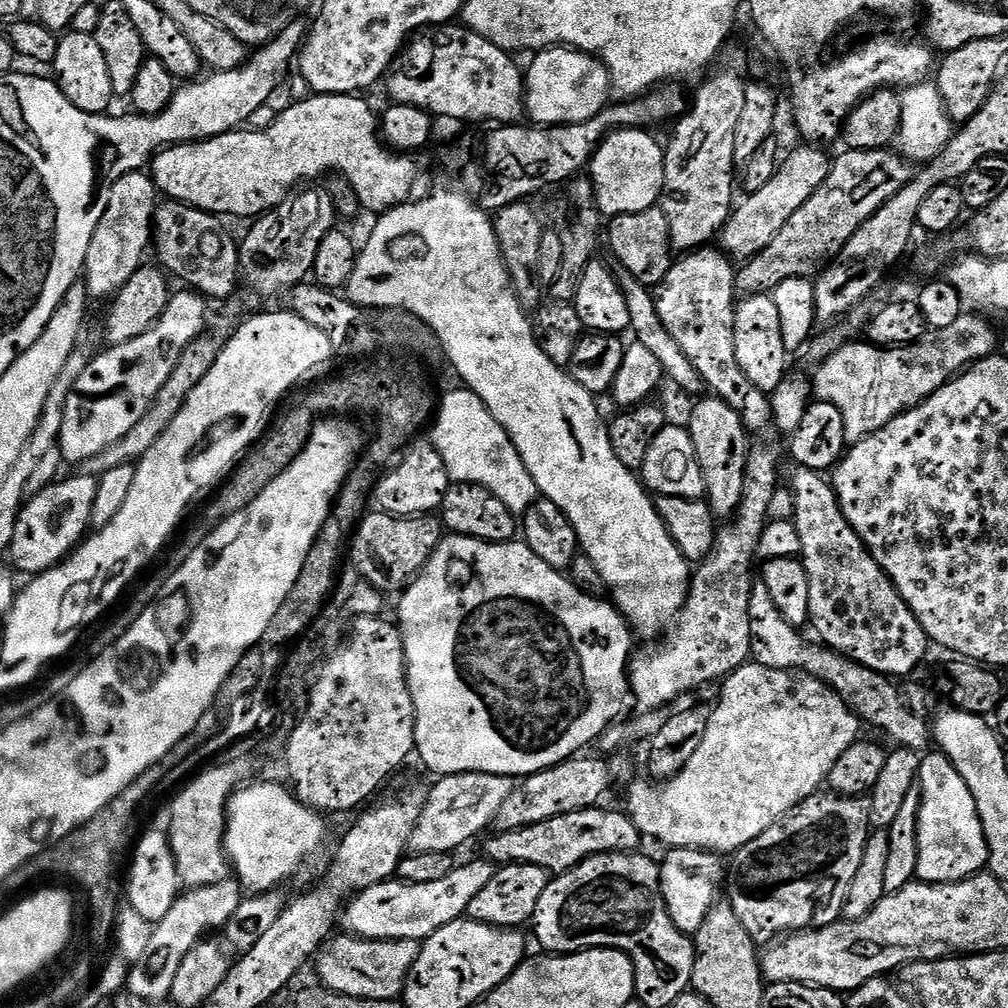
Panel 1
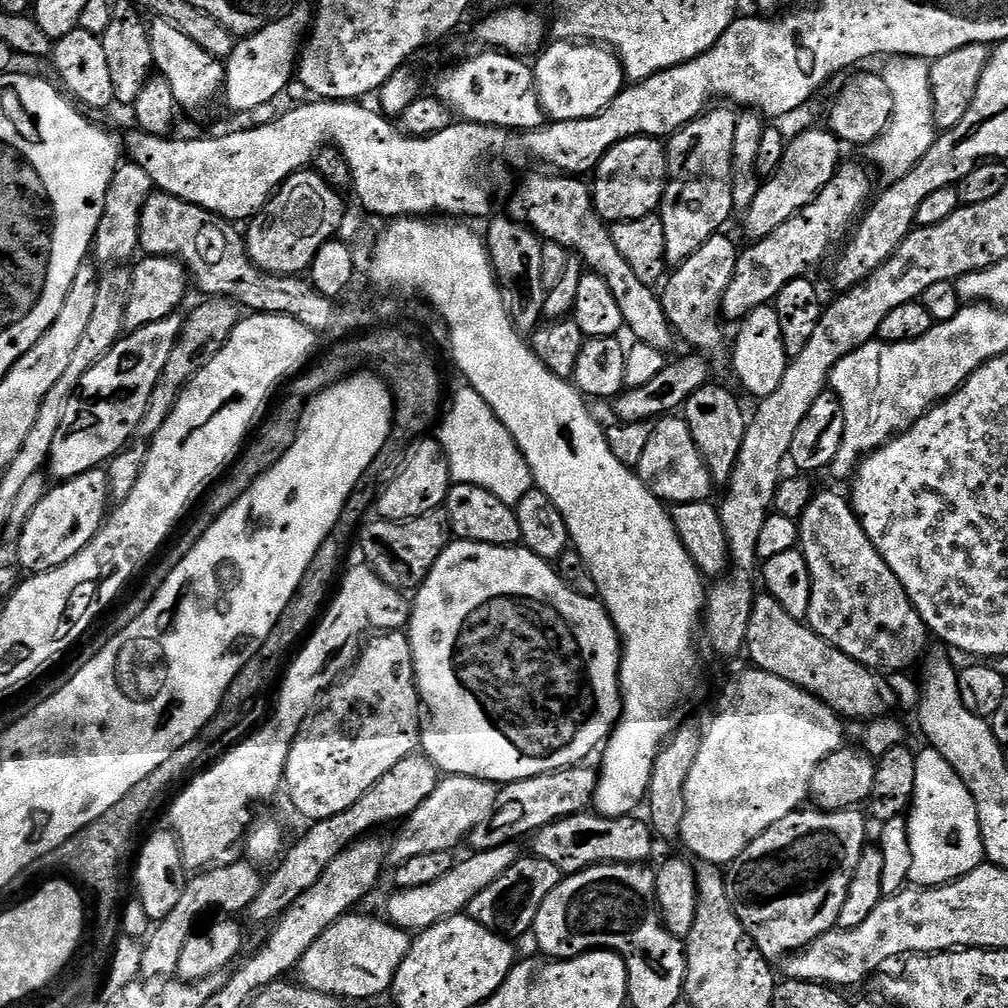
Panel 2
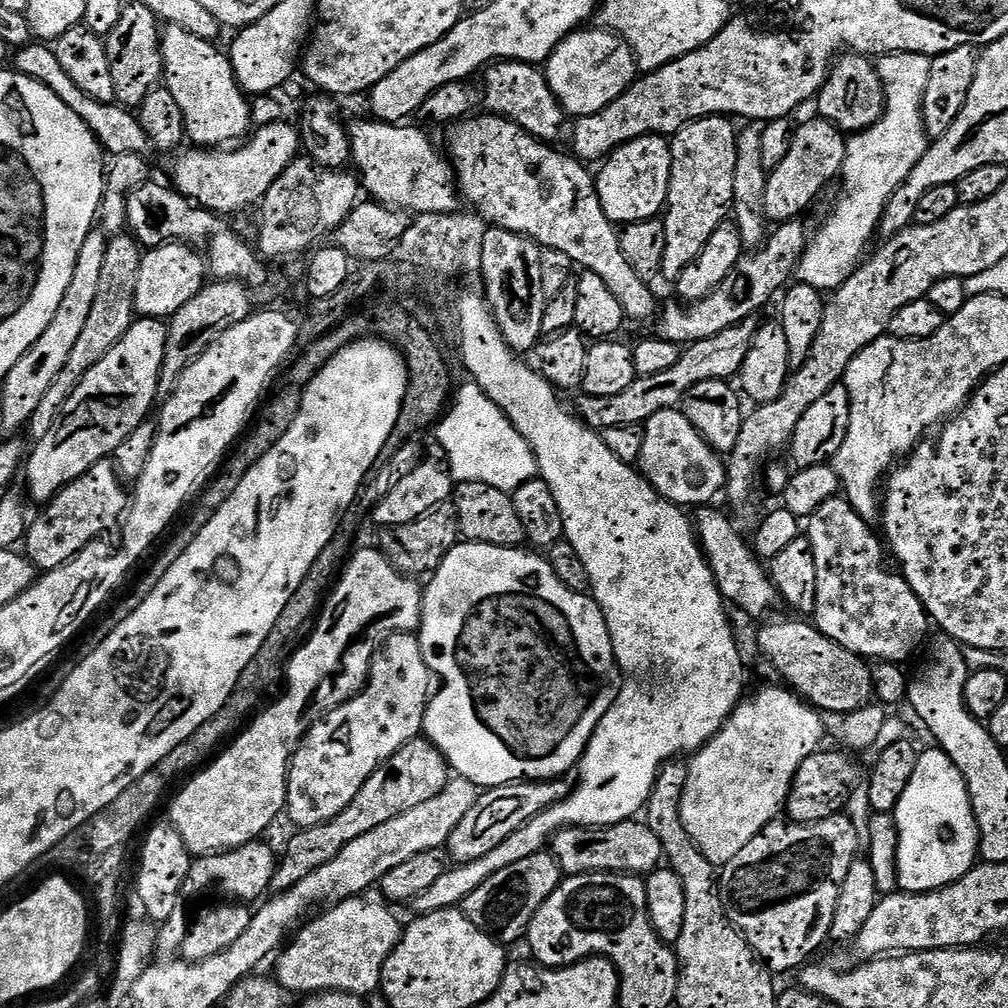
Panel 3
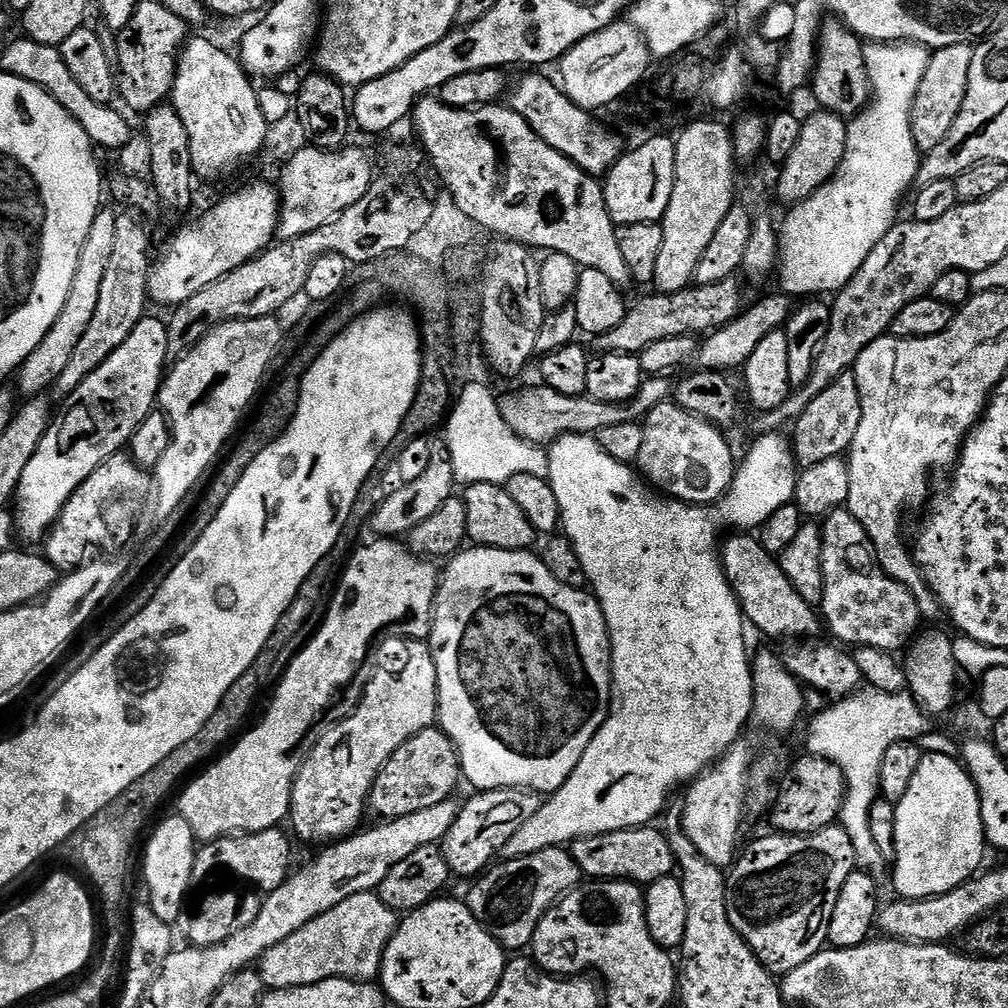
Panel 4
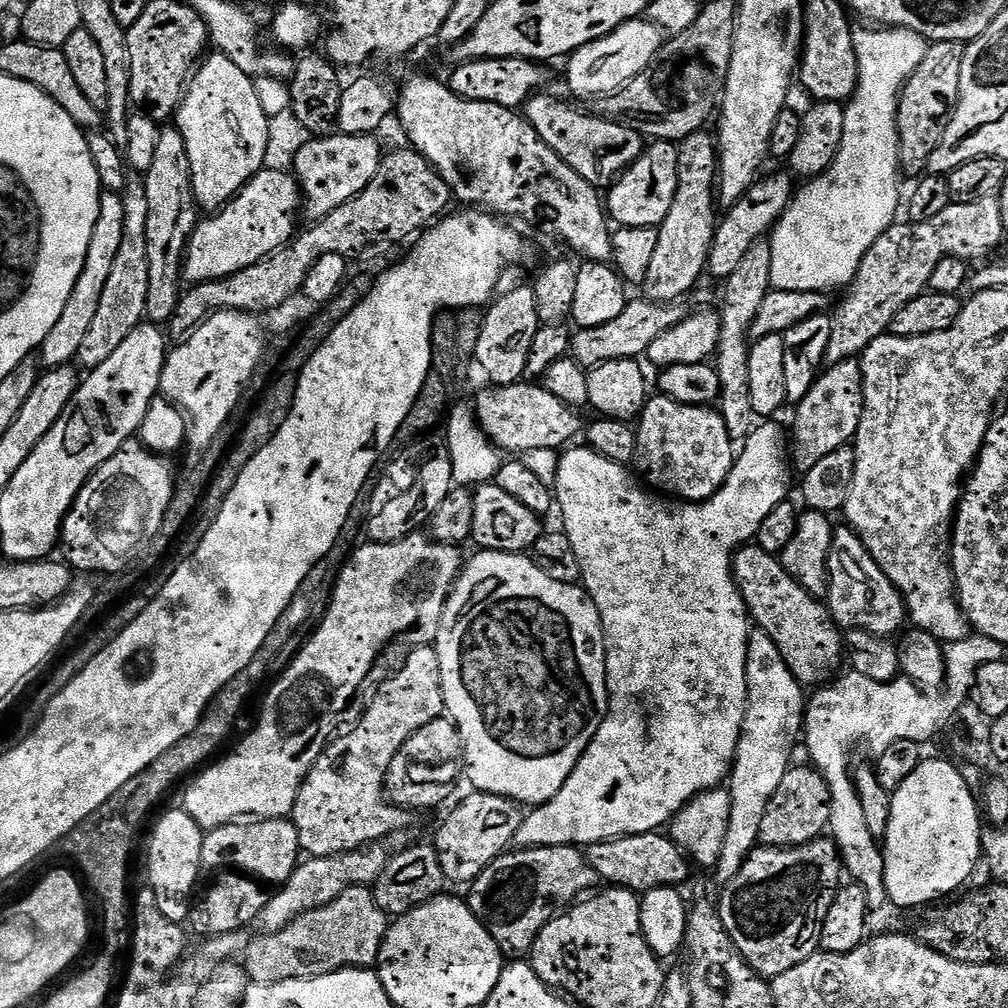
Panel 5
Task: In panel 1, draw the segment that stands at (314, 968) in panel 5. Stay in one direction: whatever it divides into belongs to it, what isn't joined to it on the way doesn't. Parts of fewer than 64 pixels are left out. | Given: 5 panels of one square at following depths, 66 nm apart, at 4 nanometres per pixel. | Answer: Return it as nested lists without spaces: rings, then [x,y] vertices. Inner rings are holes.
[[[351,934],[333,935],[315,957],[319,983],[338,994],[350,994],[350,998],[370,998],[371,1000],[395,1000],[403,993],[408,975],[420,953],[421,941],[418,940],[366,940]]]

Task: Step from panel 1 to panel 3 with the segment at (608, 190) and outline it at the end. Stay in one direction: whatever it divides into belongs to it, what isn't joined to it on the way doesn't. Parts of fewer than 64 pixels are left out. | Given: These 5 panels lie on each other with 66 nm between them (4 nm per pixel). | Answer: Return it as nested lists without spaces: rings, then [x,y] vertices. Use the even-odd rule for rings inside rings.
[[[643,136],[613,150],[595,173],[602,210],[613,226],[657,219],[668,202],[672,145],[663,136]]]

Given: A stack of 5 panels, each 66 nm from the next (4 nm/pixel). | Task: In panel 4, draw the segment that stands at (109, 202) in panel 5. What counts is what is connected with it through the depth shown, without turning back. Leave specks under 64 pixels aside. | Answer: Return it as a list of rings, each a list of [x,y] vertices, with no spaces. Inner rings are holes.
[[[108,206],[101,207],[97,212],[94,226],[90,226],[90,234],[86,234],[86,242],[78,258],[78,270],[74,270],[74,282],[70,282],[70,294],[66,294],[66,306],[62,306],[62,314],[54,318],[54,326],[50,326],[46,338],[42,338],[40,345],[25,358],[18,369],[21,388],[19,391],[24,391],[25,397],[31,398],[47,393],[55,385],[62,370],[66,370],[66,365],[70,363],[70,357],[74,354],[78,341],[82,339],[82,334],[86,334],[87,328],[90,327],[102,291],[102,278],[106,275],[106,265],[109,264],[113,251],[116,218],[117,213],[111,212]]]

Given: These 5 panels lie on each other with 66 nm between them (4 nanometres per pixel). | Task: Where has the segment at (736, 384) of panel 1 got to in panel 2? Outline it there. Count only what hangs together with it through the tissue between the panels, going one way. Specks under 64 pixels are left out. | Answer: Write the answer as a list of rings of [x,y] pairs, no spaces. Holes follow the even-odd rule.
[[[717,234],[706,238],[702,247],[690,254],[690,258],[671,269],[670,275],[662,284],[666,318],[671,322],[675,335],[692,347],[689,349],[700,354],[712,352],[724,344],[724,332],[720,329],[721,321],[717,317],[720,316],[720,303],[722,296],[726,294],[726,286],[730,286],[730,278],[734,278],[738,255],[735,242],[724,235]]]

